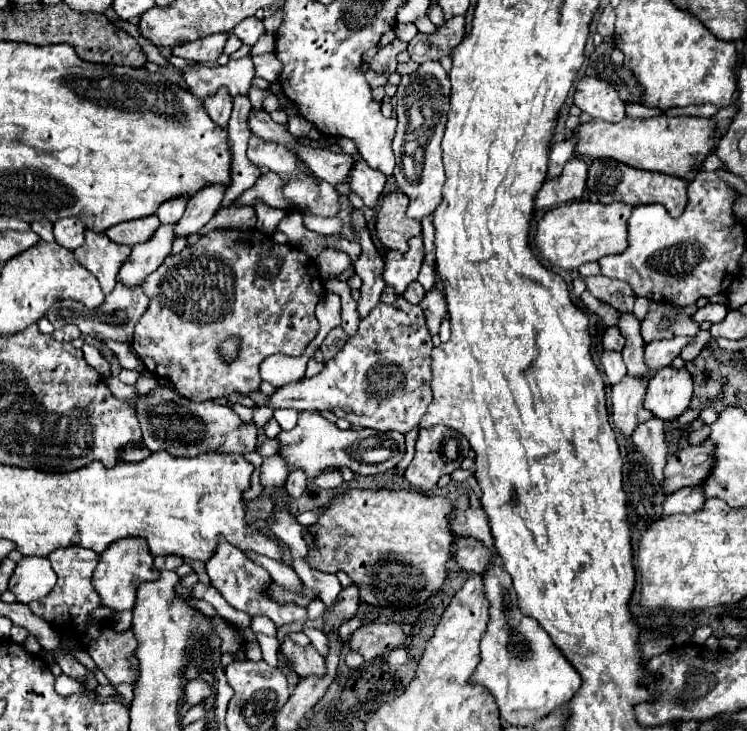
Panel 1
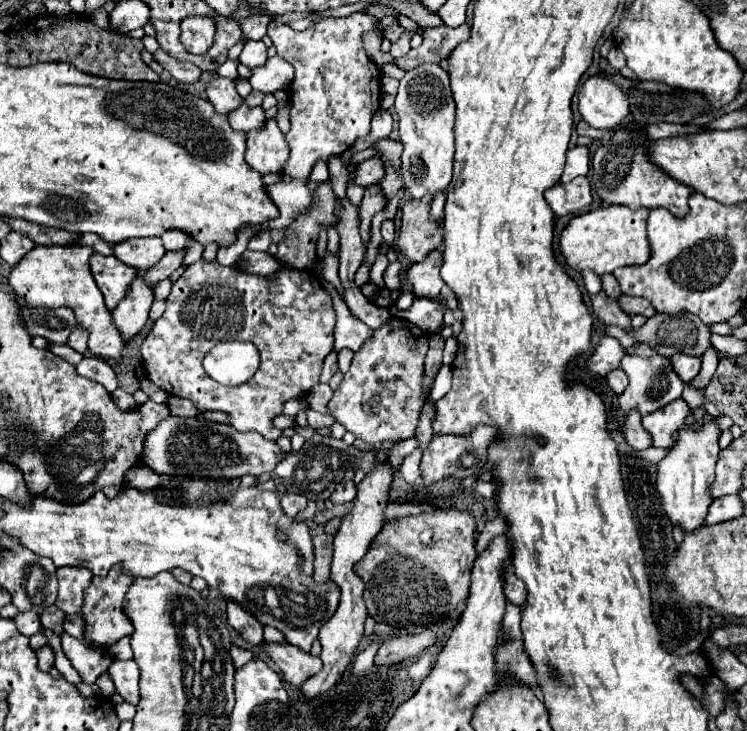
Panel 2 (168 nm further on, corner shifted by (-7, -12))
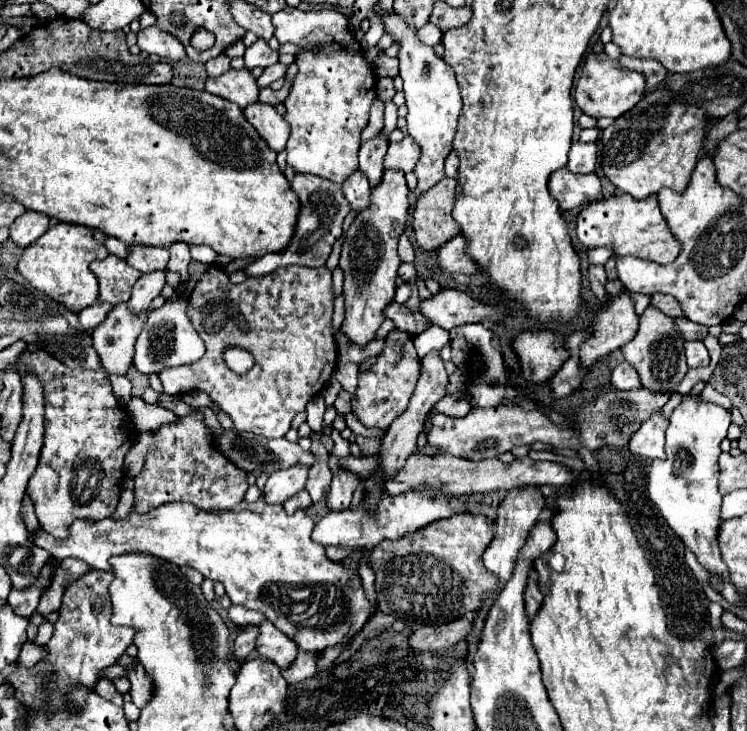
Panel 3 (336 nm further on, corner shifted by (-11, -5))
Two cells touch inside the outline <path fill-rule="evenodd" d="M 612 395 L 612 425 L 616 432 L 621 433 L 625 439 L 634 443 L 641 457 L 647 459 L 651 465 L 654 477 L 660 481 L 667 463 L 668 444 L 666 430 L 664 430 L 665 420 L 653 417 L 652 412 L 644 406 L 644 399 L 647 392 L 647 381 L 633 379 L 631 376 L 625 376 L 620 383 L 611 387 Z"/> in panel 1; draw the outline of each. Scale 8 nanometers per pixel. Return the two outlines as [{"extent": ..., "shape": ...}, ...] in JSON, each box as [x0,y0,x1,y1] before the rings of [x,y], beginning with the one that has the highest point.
[{"extent":[611,376,653,440],"shape":[[[625,376],[620,383],[612,385],[611,388],[612,425],[616,432],[631,440],[638,424],[653,417],[652,412],[644,406],[647,381]]]},{"extent":[631,417,669,481],"shape":[[[651,417],[647,422],[638,424],[631,438],[641,457],[649,461],[652,473],[658,481],[660,481],[660,476],[663,476],[669,457],[664,426],[665,420]]]}]

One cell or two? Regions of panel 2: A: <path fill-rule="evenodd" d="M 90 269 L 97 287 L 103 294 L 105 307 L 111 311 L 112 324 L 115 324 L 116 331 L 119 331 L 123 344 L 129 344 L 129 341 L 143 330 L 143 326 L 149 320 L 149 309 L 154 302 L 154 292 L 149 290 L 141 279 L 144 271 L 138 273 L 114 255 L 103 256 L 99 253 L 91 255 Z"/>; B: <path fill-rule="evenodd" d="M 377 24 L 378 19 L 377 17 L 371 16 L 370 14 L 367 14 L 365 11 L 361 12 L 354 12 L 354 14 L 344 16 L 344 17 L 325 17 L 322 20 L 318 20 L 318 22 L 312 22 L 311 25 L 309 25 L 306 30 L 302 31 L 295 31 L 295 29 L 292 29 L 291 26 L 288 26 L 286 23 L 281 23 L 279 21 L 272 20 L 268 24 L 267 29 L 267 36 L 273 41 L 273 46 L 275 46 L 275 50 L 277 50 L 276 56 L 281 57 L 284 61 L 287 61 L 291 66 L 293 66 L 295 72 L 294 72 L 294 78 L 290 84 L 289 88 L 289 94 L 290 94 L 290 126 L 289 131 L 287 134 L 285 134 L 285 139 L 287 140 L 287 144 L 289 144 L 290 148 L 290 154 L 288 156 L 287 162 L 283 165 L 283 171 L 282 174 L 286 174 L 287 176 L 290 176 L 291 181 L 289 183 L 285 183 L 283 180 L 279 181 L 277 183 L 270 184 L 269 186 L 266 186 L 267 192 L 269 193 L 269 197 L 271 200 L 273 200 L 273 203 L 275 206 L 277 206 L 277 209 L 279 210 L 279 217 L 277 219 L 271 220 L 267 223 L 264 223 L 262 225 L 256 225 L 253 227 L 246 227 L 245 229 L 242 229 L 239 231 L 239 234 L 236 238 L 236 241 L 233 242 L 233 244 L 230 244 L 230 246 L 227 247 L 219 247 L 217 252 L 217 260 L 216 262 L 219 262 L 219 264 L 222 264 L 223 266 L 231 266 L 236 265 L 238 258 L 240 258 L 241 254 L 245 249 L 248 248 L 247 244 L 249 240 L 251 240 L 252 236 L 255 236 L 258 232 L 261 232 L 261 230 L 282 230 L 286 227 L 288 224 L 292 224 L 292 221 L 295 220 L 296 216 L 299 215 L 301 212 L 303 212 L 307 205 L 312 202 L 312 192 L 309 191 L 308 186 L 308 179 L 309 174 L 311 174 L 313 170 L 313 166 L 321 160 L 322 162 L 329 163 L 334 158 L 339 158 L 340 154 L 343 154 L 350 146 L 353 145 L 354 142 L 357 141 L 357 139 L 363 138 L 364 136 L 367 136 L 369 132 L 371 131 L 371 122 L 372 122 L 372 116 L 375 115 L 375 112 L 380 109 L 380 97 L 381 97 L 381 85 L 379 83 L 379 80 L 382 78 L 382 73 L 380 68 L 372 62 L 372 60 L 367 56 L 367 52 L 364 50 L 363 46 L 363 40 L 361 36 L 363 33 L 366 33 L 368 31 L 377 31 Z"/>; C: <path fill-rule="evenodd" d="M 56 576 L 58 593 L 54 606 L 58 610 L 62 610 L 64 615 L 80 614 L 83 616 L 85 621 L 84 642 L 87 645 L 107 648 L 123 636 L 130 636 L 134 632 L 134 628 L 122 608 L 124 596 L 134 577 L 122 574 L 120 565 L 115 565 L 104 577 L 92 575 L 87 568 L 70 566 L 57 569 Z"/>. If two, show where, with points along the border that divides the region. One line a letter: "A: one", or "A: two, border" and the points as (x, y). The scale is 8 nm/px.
A: two, border (139, 273), (124, 297), (112, 311)
B: one
C: two, border (94, 576), (82, 590), (80, 613)

